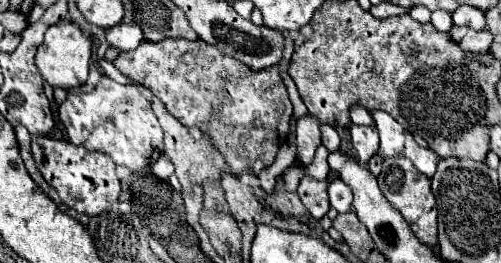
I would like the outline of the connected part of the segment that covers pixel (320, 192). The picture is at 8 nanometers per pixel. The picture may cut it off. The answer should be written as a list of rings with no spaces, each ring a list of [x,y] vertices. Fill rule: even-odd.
[[[301,177],[297,195],[299,195],[301,203],[307,207],[307,211],[311,213],[311,217],[321,219],[329,211],[327,181],[317,181],[313,177]]]

